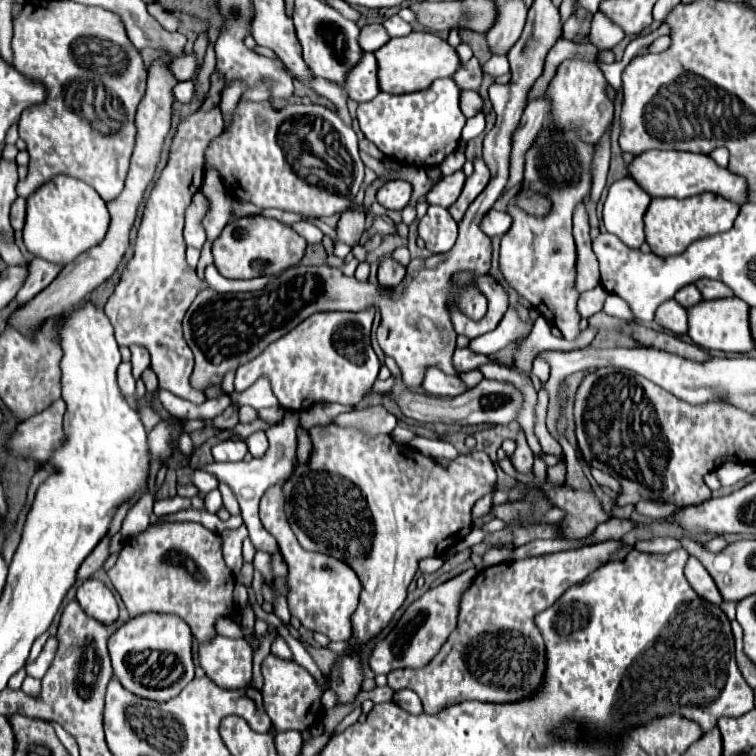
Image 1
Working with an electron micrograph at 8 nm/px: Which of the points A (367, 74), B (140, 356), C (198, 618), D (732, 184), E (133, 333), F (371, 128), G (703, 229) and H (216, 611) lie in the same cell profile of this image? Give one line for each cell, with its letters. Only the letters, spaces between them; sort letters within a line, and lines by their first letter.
A
B
C H
D
E
F
G

